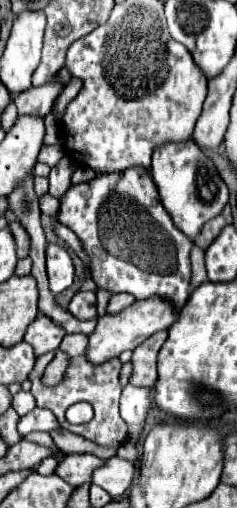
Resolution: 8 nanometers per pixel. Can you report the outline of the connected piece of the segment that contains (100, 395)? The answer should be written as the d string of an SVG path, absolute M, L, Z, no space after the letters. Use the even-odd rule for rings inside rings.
M66 335L60 343L60 349L68 355L68 367L64 371L64 377L58 385L54 387L46 387L42 383L42 375L46 371L46 365L54 359L52 353L46 353L46 355L40 355L36 359L36 365L34 369L30 371L30 381L32 381L32 395L36 399L36 405L38 407L46 407L50 409L58 423L62 427L68 427L68 431L76 433L76 435L82 435L84 439L90 439L90 441L96 441L98 445L114 445L114 447L120 447L124 443L124 437L126 437L126 423L124 419L120 417L118 413L118 399L120 399L120 383L118 383L118 373L120 373L120 361L118 359L112 359L112 361L106 361L102 365L92 365L92 363L86 363L86 339L88 335ZM78 401L88 401L94 409L96 409L96 415L90 423L86 425L70 425L64 417L66 409Z

